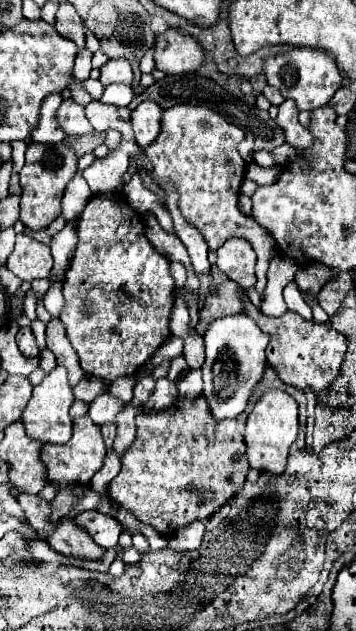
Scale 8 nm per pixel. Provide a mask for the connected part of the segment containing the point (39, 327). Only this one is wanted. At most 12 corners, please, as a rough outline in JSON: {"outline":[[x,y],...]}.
{"outline":[[38,318],[32,332],[40,352],[46,348],[46,325]]}

